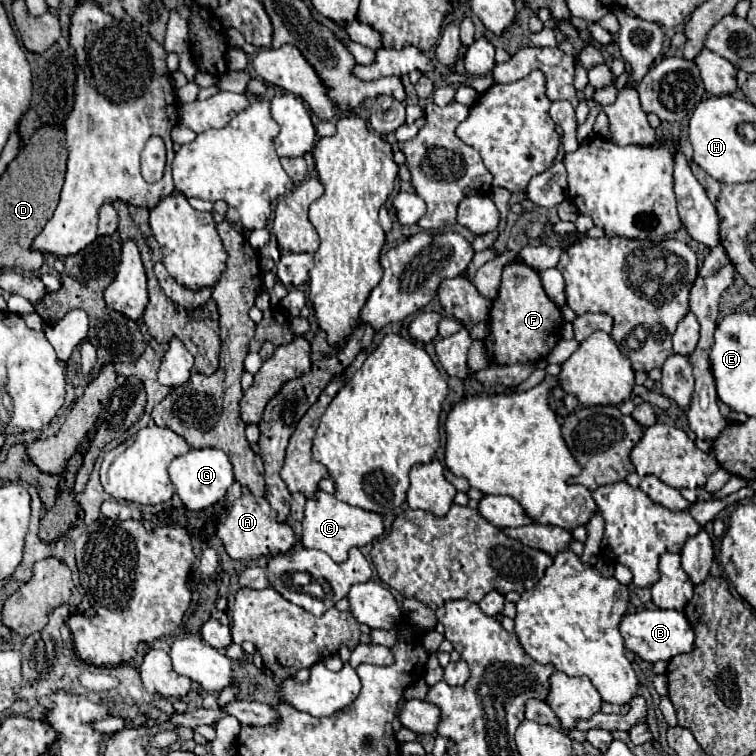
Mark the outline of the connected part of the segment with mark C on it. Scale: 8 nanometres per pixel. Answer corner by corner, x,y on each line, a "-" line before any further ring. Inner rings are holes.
317,490
317,494
307,500
305,506
305,518
303,518
303,534
301,542
305,548
315,548
327,552
337,564
347,560
349,548
365,546
379,538
383,534
383,518
375,512
367,512
355,506
349,506
347,502
337,500
333,494
327,494
323,490

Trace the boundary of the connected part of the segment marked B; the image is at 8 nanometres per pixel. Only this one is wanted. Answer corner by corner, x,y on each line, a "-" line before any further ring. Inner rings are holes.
643,610
637,614
627,614
621,620
621,636
625,640
625,648
647,662
667,662
677,654
695,650
695,630
685,618
685,614
675,610

